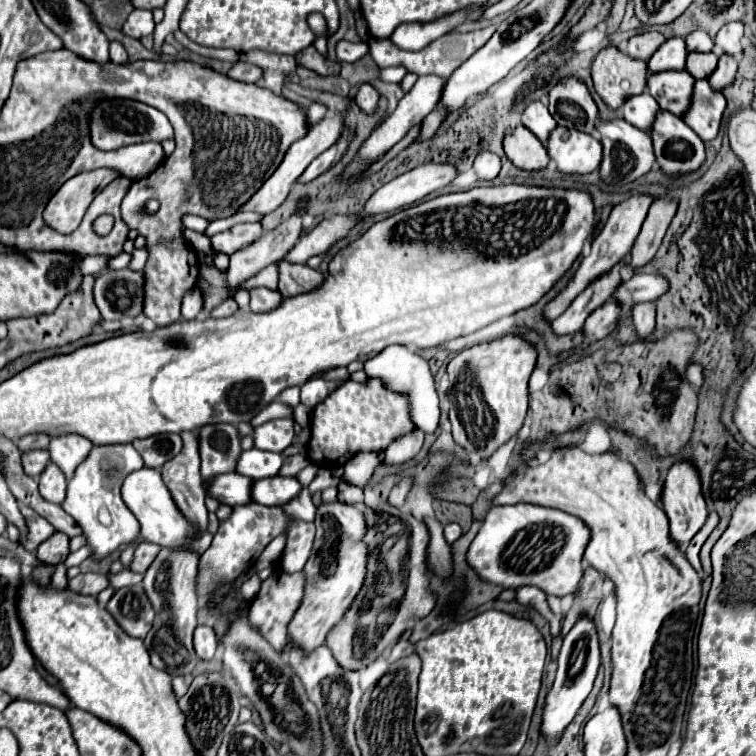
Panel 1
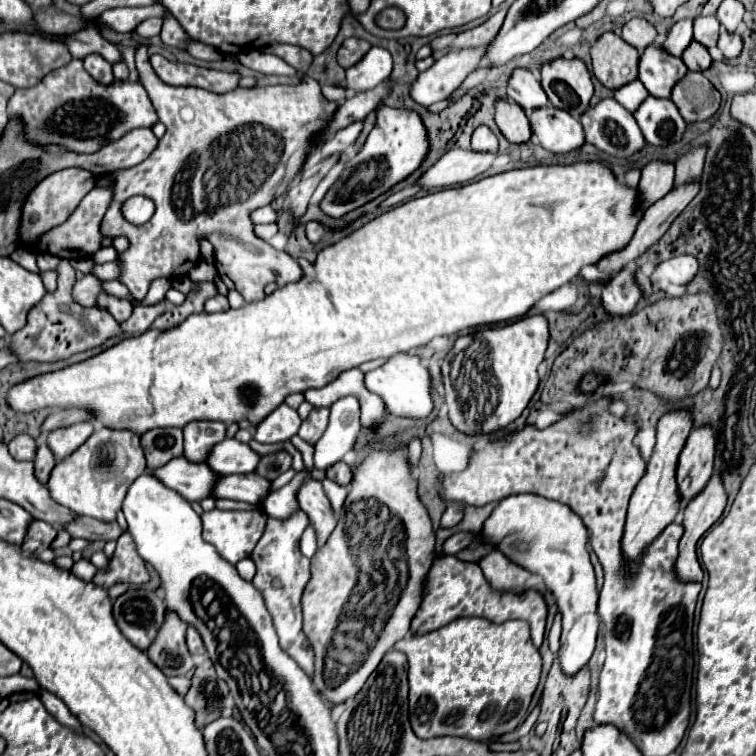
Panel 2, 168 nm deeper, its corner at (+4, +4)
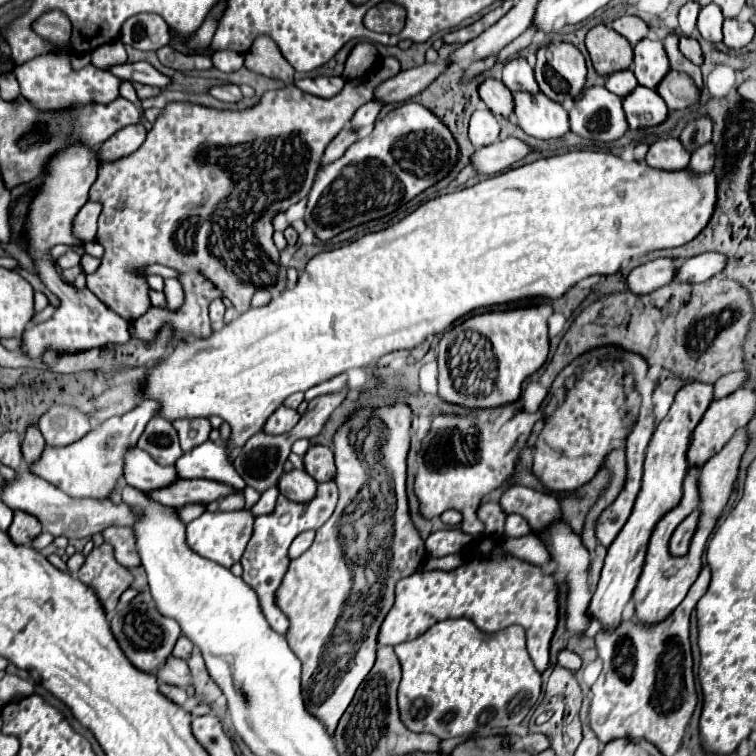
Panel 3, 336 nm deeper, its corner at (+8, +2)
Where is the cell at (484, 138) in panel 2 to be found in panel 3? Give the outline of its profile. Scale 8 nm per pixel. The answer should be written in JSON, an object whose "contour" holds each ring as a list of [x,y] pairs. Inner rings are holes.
{"contour":[[[477,109],[471,115],[469,139],[475,147],[485,147],[495,143],[499,137],[499,121],[489,109]]]}

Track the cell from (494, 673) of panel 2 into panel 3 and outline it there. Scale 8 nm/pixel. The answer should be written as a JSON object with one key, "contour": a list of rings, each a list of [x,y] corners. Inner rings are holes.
{"contour":[[[449,619],[433,625],[413,641],[399,643],[395,653],[403,667],[399,713],[401,721],[415,733],[431,733],[439,739],[451,739],[471,733],[489,733],[497,727],[515,727],[527,717],[541,693],[541,675],[527,653],[525,629],[519,625],[489,635],[477,629],[469,619]]]}

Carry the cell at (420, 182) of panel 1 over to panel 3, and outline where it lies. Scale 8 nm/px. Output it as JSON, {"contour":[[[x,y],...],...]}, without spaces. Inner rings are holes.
{"contour":[[[507,137],[505,141],[497,141],[493,145],[479,149],[473,155],[471,163],[475,165],[477,173],[495,175],[495,173],[509,169],[513,163],[521,161],[529,153],[531,153],[531,147],[525,141],[521,141],[517,137]]]}

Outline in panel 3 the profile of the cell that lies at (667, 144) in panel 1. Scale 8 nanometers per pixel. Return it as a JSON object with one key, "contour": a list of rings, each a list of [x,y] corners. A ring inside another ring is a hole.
{"contour":[[[641,85],[633,89],[629,97],[623,97],[623,109],[631,129],[653,127],[667,119],[665,101],[655,91],[649,91],[649,87]]]}

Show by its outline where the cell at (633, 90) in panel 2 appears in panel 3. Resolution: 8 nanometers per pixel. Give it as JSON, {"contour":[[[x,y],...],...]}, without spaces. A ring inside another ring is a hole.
{"contour":[[[631,69],[615,71],[613,75],[607,75],[607,77],[605,77],[605,87],[607,87],[611,93],[619,95],[619,97],[629,95],[637,85],[639,85],[639,83],[637,83],[637,79],[635,79],[635,75],[633,75]]]}

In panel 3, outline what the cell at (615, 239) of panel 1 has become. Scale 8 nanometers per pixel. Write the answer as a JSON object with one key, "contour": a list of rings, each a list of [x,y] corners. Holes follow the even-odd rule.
{"contour":[[[659,139],[655,141],[649,151],[647,151],[647,157],[645,161],[651,165],[651,167],[657,167],[657,169],[665,169],[665,171],[677,171],[677,169],[683,169],[689,165],[689,159],[691,159],[691,153],[683,147],[683,143],[679,139]]]}

